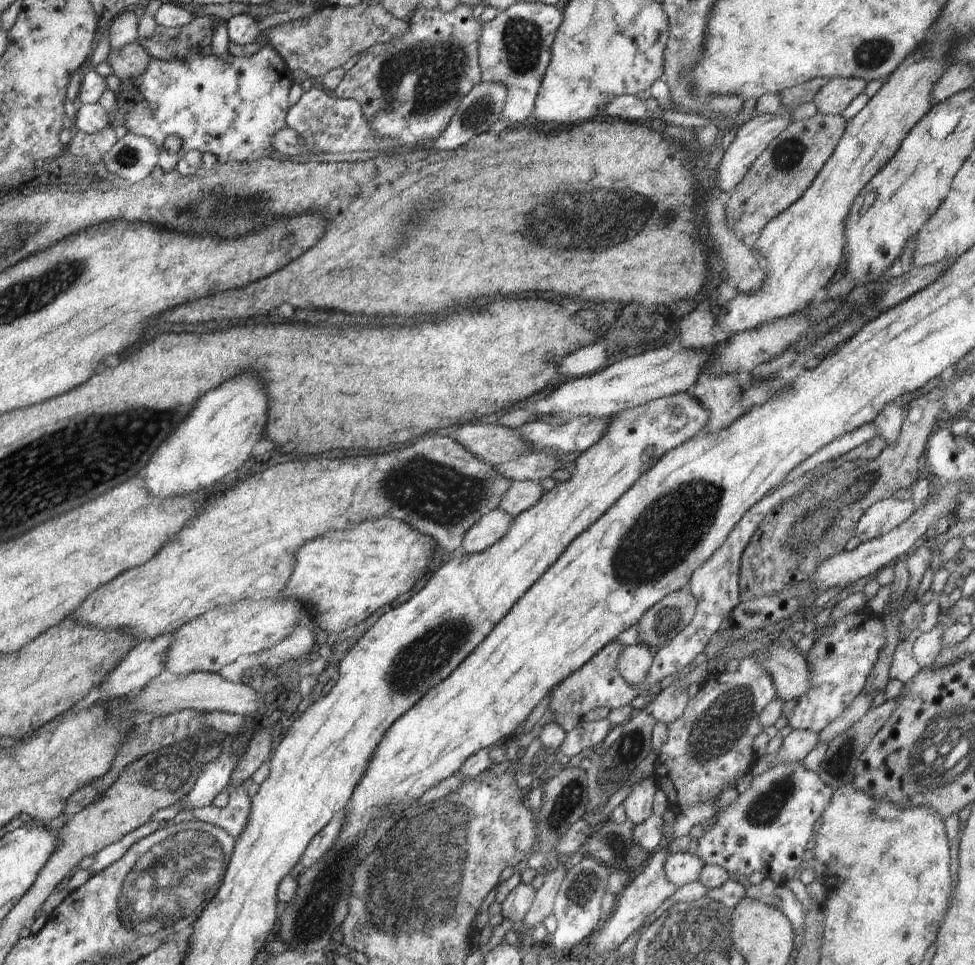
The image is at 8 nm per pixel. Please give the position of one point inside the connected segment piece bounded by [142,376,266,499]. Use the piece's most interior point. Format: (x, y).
(217, 438)

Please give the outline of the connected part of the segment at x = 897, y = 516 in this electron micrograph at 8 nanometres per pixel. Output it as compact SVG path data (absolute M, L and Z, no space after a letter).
M892 497L883 499L868 508L860 518L855 536L860 539L860 543L883 536L908 521L915 510L912 498L909 500L895 500Z

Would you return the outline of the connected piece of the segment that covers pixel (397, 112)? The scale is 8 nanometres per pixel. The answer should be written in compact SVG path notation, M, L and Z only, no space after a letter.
M438 4L430 10L419 6L414 11L412 22L408 23L406 34L402 38L390 40L388 49L380 55L374 56L367 51L362 53L358 62L346 71L342 82L334 89L334 96L358 102L370 130L380 138L396 140L400 146L414 148L420 142L440 138L462 98L482 80L478 52L482 21L473 17L473 10L474 7L466 4L458 4L448 12L442 12Z

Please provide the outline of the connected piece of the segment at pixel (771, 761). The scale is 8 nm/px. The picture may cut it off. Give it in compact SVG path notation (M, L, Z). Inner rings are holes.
M793 729L786 738L782 748L774 754L766 754L760 761L760 765L755 765L750 770L754 777L761 775L766 769L773 767L780 761L804 761L804 758L819 744L819 734L810 730Z

